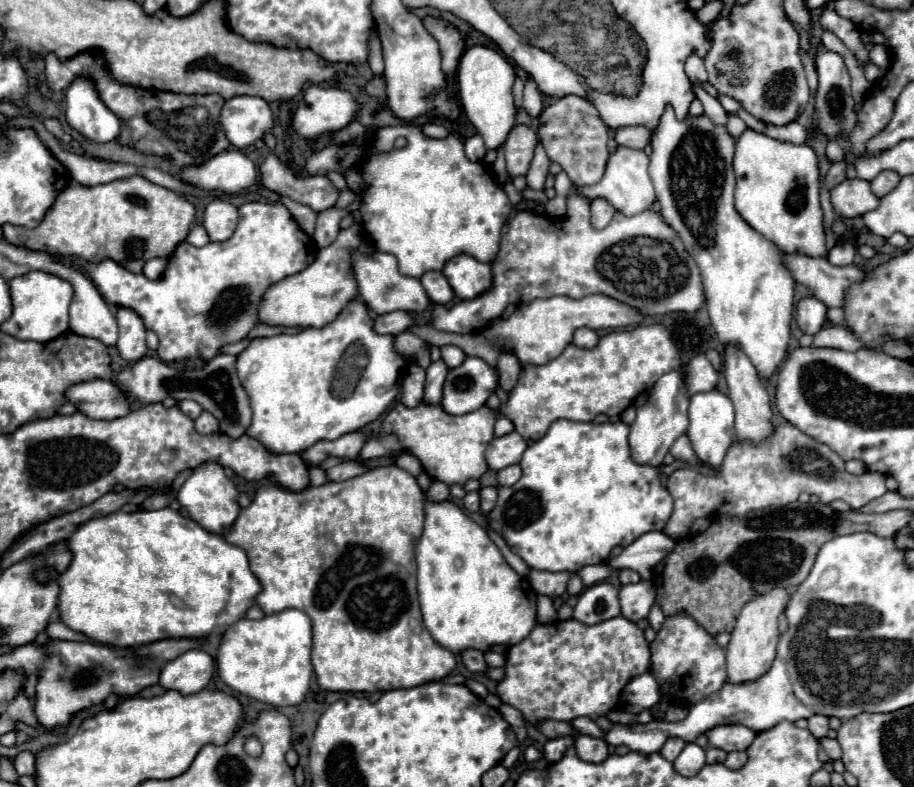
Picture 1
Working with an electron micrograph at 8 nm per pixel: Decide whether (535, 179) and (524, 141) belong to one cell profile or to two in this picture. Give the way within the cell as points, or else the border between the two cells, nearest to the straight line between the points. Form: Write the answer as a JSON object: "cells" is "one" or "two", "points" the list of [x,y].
{"cells":"two","points":[[525,176],[528,173],[528,170],[530,169],[530,164],[534,159],[536,146],[539,143]]}

